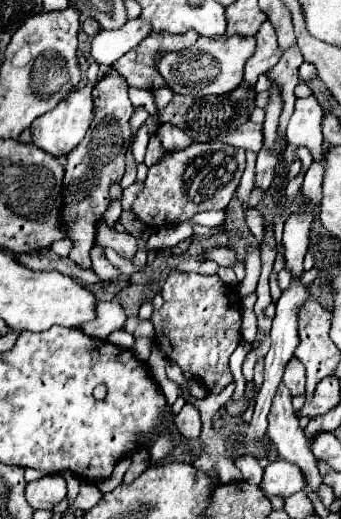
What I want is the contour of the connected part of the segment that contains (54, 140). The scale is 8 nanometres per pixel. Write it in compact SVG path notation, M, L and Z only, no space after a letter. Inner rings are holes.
M83 87L73 91L65 101L61 101L53 111L49 111L47 115L41 115L39 119L35 119L35 123L31 125L31 133L33 133L33 145L55 155L55 157L63 157L67 153L71 153L75 149L75 145L79 145L91 125L93 119L93 99L91 99L91 87Z

